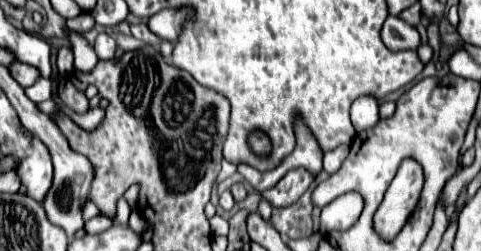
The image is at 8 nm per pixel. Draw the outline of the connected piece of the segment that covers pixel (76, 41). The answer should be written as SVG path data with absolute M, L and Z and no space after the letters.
M67 29L65 35L71 40L71 48L75 52L75 70L79 70L79 72L91 72L97 66L97 62L99 62L95 50L77 32Z

